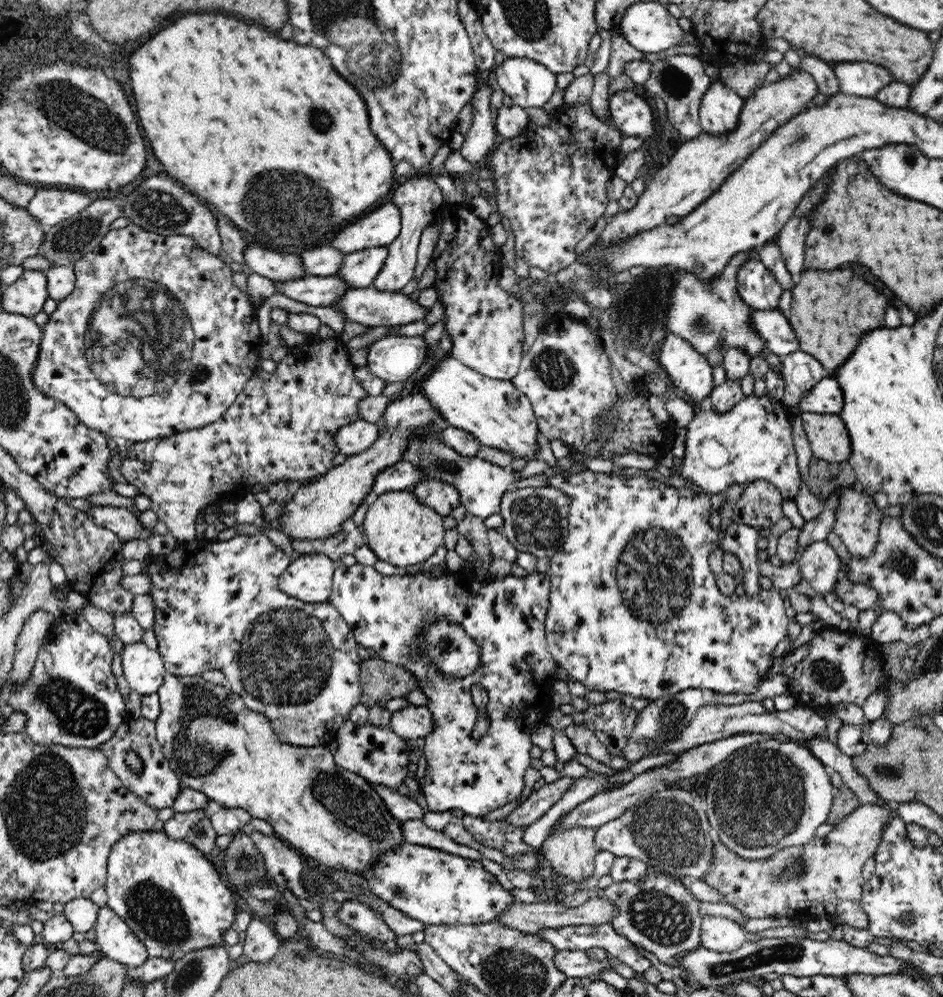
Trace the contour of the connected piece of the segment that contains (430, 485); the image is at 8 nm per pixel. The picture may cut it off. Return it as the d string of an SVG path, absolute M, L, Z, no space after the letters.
M423 481L406 492L411 492L420 503L432 507L442 517L460 505L460 495L444 482Z

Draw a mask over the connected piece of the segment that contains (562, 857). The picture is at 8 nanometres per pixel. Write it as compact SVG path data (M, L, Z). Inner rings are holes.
M568 813L558 818L541 847L553 869L564 876L566 881L586 880L595 869L595 856L598 852L595 846L597 828L563 828L563 820Z

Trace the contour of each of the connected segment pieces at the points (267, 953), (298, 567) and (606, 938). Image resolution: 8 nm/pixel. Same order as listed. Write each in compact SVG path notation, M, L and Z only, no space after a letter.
M252 914L250 925L244 930L244 954L254 962L266 962L278 953L283 942L273 929L272 922L265 921Z
M322 553L297 554L280 574L279 589L304 602L326 602L336 566Z
M605 923L599 926L570 926L563 928L541 929L538 933L531 936L537 936L539 940L552 943L555 951L558 950L580 950L585 952L591 948L601 948L607 953L622 961L626 966L632 968L636 973L644 973L652 966L648 958L638 954L634 950L632 943L621 938L611 924Z

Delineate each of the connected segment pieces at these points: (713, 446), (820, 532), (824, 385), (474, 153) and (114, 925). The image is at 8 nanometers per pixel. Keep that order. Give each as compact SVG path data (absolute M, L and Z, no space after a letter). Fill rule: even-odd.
M767 395L744 397L736 406L724 414L716 411L700 411L686 428L685 454L676 466L671 465L671 477L687 483L704 493L723 493L735 484L748 484L762 479L776 486L784 499L794 499L803 484L798 468L789 418L789 410L781 401L770 399Z
M854 484L849 487L841 487L836 491L828 494L823 502L822 512L812 520L805 522L800 528L800 549L804 551L810 544L814 542L827 541L830 532L833 532L833 526L836 520L836 511L839 507L839 500L844 490L860 490L864 493L864 488Z
M828 376L816 382L806 395L798 398L797 407L801 413L839 414L844 407L844 395L838 381Z
M489 80L489 86L478 89L471 98L473 120L464 134L459 152L472 166L478 166L478 163L486 159L502 140L490 111L492 91L491 80Z
M107 905L99 908L94 931L98 952L128 969L140 967L149 958L130 926Z

